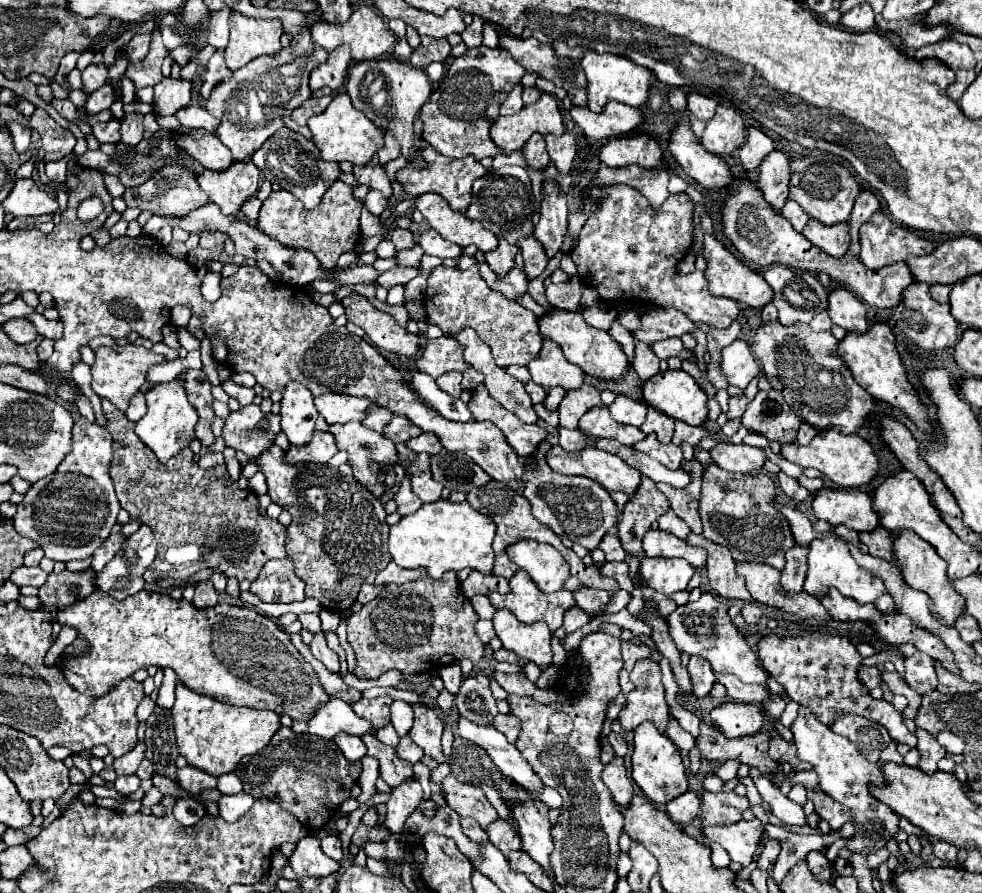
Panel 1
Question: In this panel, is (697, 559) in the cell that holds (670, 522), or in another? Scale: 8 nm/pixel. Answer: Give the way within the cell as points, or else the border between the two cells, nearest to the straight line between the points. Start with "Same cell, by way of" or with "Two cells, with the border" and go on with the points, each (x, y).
Two cells, with the border (659, 529), (672, 532), (673, 534), (675, 534), (675, 536), (678, 536), (679, 538), (686, 540)

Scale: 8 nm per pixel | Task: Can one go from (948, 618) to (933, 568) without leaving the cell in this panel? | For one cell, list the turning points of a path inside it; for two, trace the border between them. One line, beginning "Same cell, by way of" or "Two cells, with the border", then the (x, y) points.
Same cell, by way of (935, 593)

